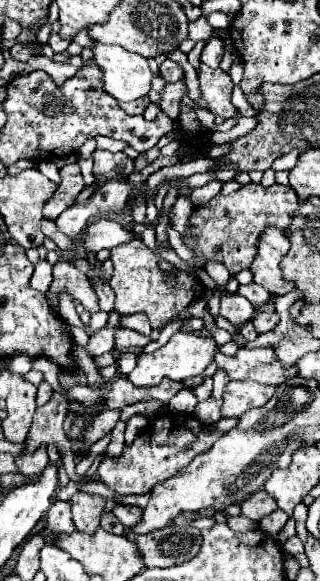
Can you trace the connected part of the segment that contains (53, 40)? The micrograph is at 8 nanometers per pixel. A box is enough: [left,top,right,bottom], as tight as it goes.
[48,23,70,53]

